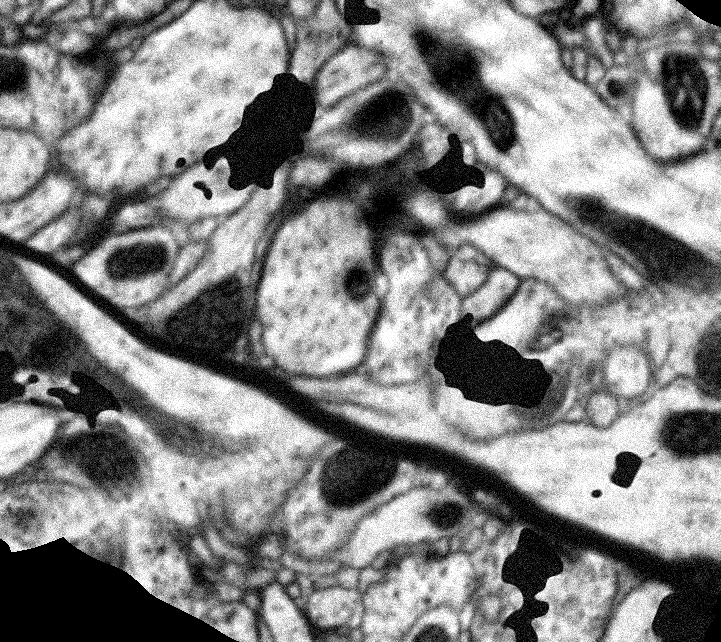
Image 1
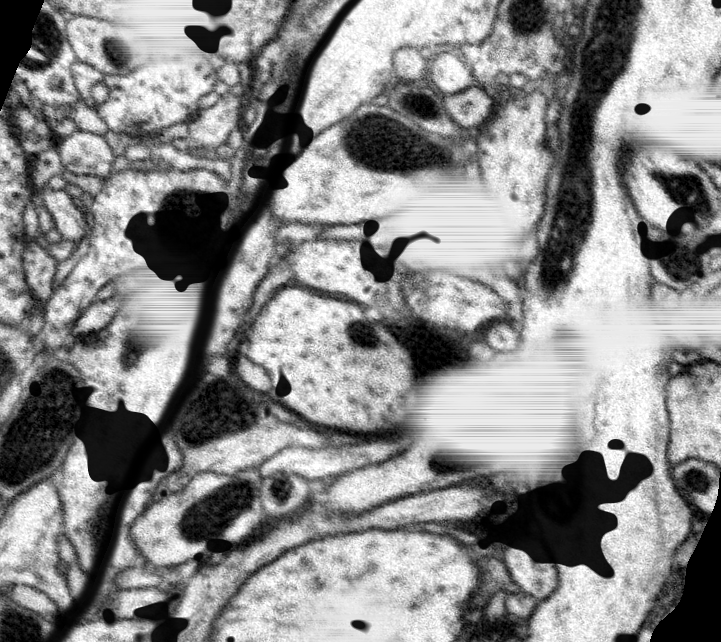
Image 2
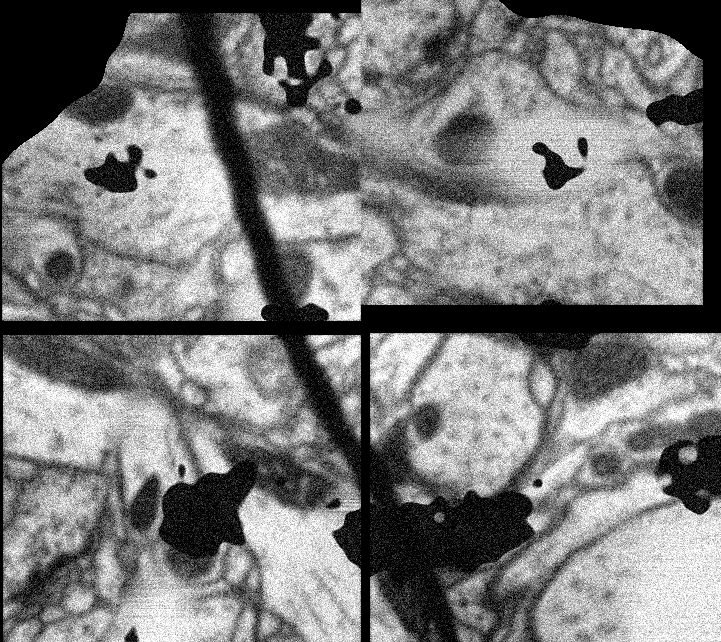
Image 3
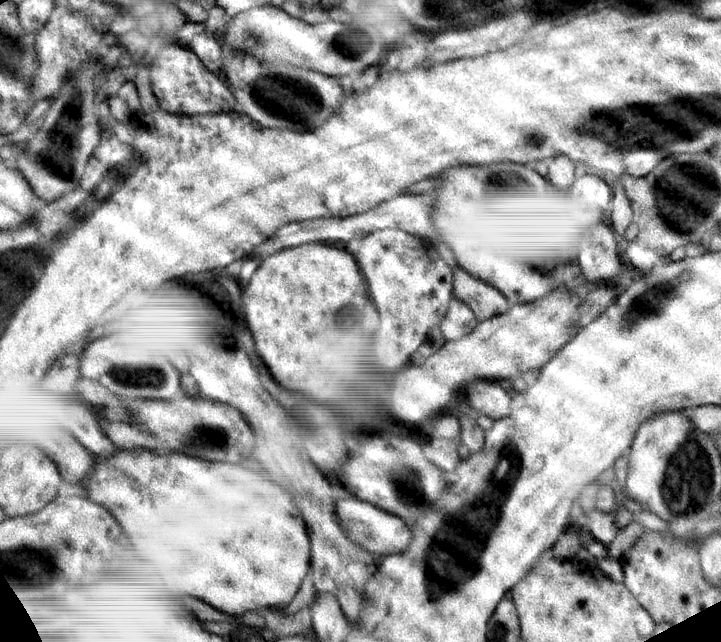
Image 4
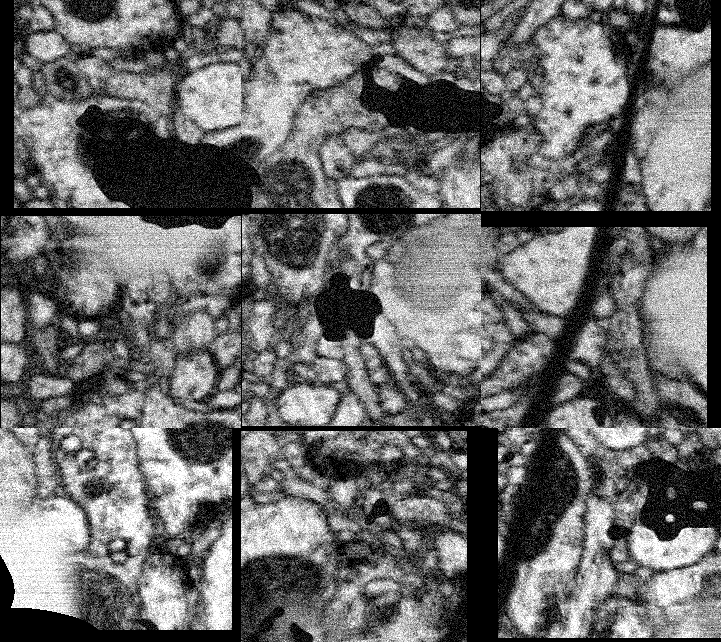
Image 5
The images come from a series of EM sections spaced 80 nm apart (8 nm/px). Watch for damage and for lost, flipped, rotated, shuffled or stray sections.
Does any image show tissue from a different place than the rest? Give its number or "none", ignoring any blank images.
5

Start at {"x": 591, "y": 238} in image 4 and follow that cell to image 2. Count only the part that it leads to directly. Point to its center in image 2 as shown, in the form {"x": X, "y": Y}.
{"x": 469, "y": 107}

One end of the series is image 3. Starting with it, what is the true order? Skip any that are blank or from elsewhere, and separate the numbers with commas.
3, 2, 1, 4

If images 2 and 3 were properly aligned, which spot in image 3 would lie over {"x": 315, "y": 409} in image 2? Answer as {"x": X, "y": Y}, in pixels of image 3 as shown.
{"x": 521, "y": 439}

